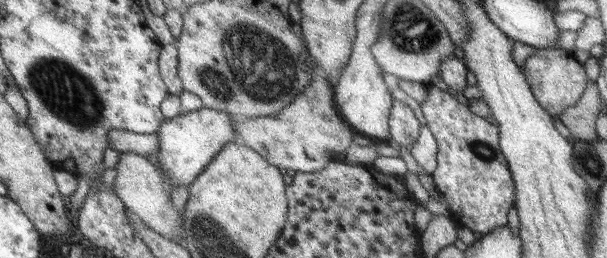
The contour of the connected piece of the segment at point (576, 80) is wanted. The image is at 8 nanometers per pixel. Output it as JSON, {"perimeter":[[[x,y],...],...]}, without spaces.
{"perimeter":[[[537,48],[526,62],[524,75],[528,79],[536,100],[553,116],[560,116],[567,108],[572,108],[588,88],[587,71],[572,51],[561,48]]]}

